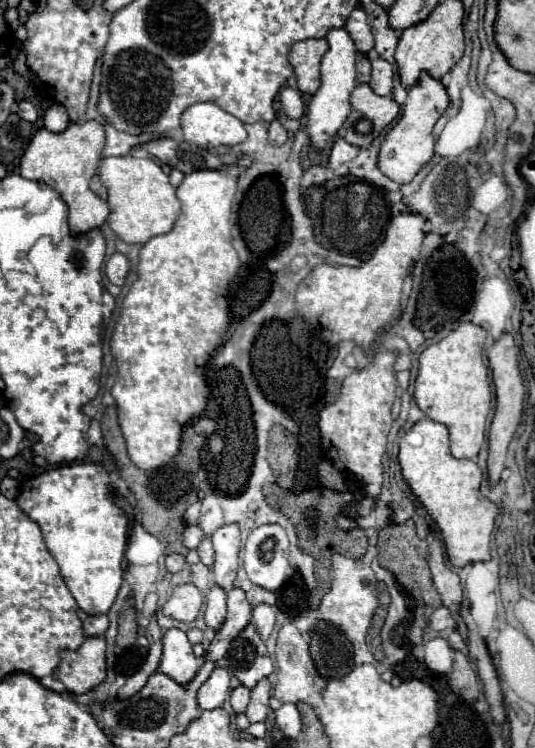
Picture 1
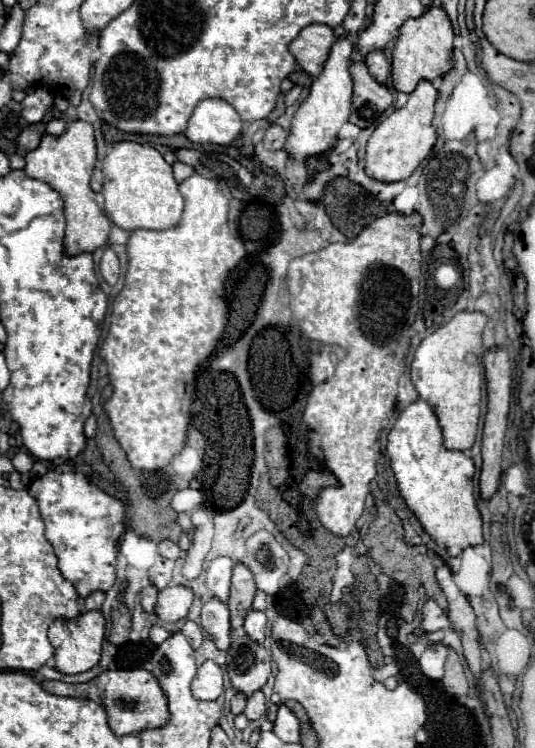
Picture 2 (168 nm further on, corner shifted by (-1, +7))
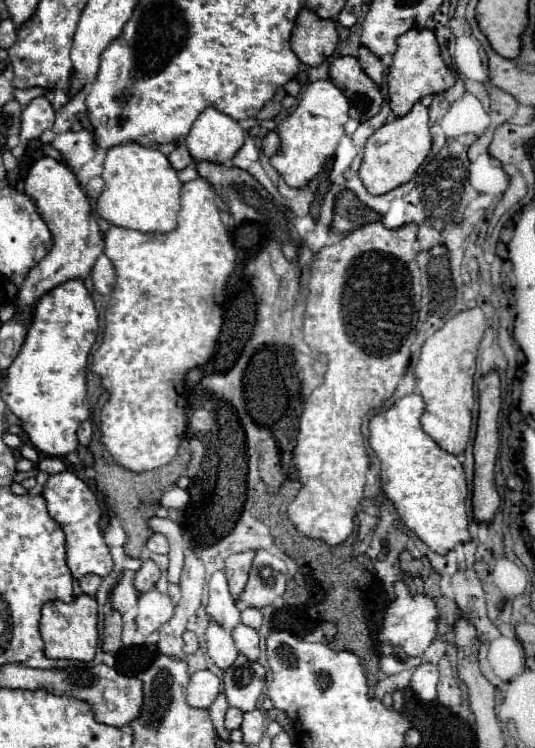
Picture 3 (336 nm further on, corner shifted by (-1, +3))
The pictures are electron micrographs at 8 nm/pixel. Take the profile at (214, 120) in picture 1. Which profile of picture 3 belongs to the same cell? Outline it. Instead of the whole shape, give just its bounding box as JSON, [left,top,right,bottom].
[187,109,245,163]

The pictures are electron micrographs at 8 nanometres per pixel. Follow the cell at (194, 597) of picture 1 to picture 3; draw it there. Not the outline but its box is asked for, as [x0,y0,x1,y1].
[137,589,175,635]

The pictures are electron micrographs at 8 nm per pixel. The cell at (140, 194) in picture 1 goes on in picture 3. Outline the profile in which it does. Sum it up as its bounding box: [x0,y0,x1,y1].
[97,143,181,233]

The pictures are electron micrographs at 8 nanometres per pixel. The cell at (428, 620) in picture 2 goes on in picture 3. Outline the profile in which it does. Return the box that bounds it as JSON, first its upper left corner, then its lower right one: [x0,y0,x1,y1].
[377,581,437,657]

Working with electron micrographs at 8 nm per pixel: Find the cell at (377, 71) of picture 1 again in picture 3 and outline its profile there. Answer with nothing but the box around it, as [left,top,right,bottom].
[359,47,383,85]

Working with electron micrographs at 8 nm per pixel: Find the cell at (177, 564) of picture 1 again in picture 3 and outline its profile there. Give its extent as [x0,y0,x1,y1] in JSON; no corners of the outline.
[145,533,169,553]

